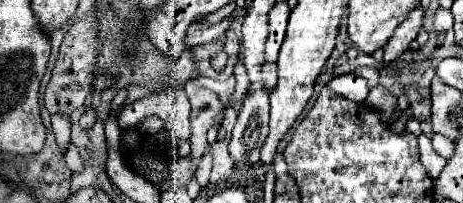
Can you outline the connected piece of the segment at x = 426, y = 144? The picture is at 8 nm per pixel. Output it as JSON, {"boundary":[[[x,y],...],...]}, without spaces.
{"boundary":[[[425,133],[417,135],[417,141],[419,141],[419,159],[421,159],[421,165],[425,167],[427,175],[435,181],[437,175],[441,173],[441,169],[445,167],[445,159],[441,159],[441,157],[433,151],[431,139],[429,139]]]}

